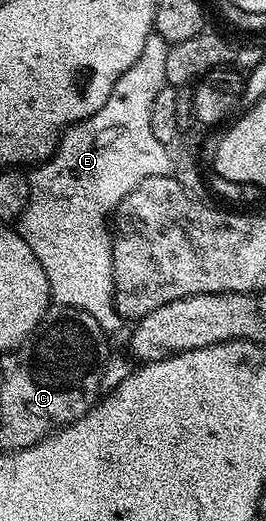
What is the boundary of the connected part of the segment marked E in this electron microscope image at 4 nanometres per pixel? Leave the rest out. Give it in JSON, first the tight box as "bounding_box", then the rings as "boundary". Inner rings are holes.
{"bounding_box":[18,33,174,335],"boundary":[[[152,33],[146,40],[146,48],[142,48],[142,56],[122,72],[122,76],[114,84],[106,104],[94,112],[84,122],[75,122],[60,135],[56,143],[56,151],[46,162],[35,167],[36,171],[28,174],[30,184],[30,200],[26,204],[24,214],[18,220],[20,235],[30,244],[34,256],[38,256],[38,264],[42,264],[42,272],[46,272],[46,280],[50,284],[52,302],[57,306],[73,306],[82,312],[90,312],[94,320],[103,328],[105,334],[115,335],[115,330],[126,326],[125,319],[116,310],[116,289],[114,288],[114,268],[112,267],[112,235],[110,219],[113,217],[118,199],[125,198],[142,180],[150,176],[171,175],[174,170],[174,158],[168,155],[169,147],[154,136],[154,128],[150,128],[150,107],[154,104],[154,96],[166,84],[166,52],[169,43],[162,36]]]}

